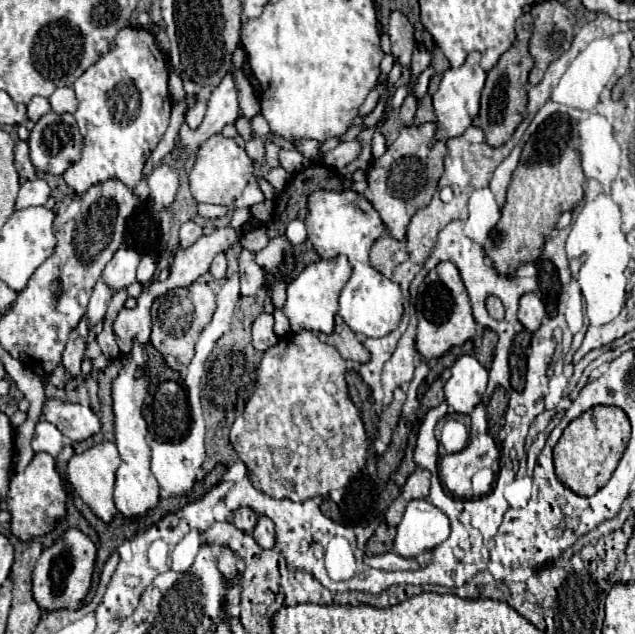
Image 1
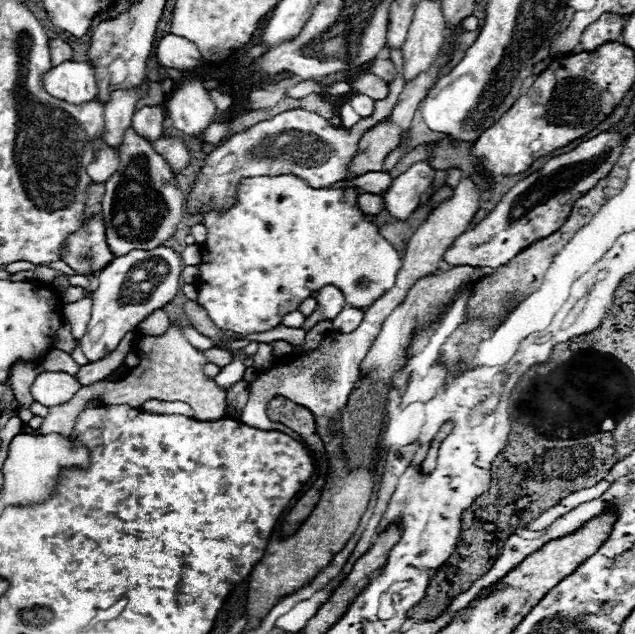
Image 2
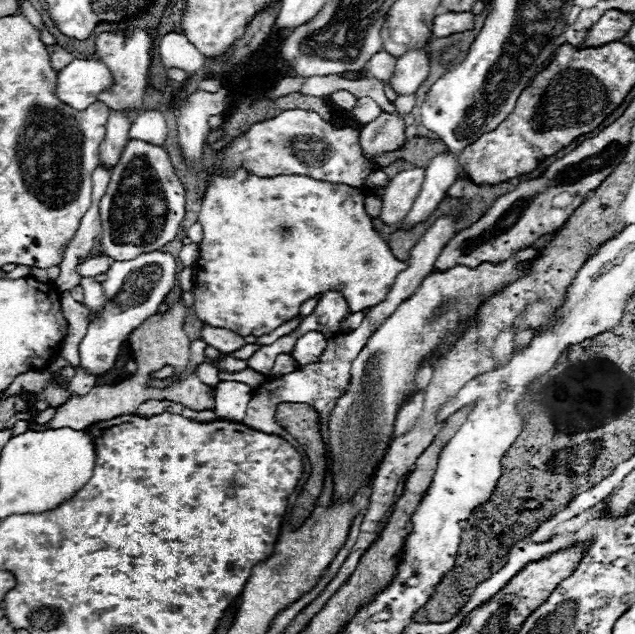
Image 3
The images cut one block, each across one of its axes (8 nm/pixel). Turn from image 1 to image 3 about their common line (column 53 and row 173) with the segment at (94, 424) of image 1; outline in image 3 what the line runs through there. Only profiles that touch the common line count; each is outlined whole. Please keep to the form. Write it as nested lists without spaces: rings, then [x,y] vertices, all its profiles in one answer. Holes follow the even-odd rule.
[[[412,168],[412,170],[402,170],[396,174],[382,196],[382,214],[380,220],[388,226],[398,224],[406,218],[410,212],[420,188],[424,182],[424,170],[422,168]]]

